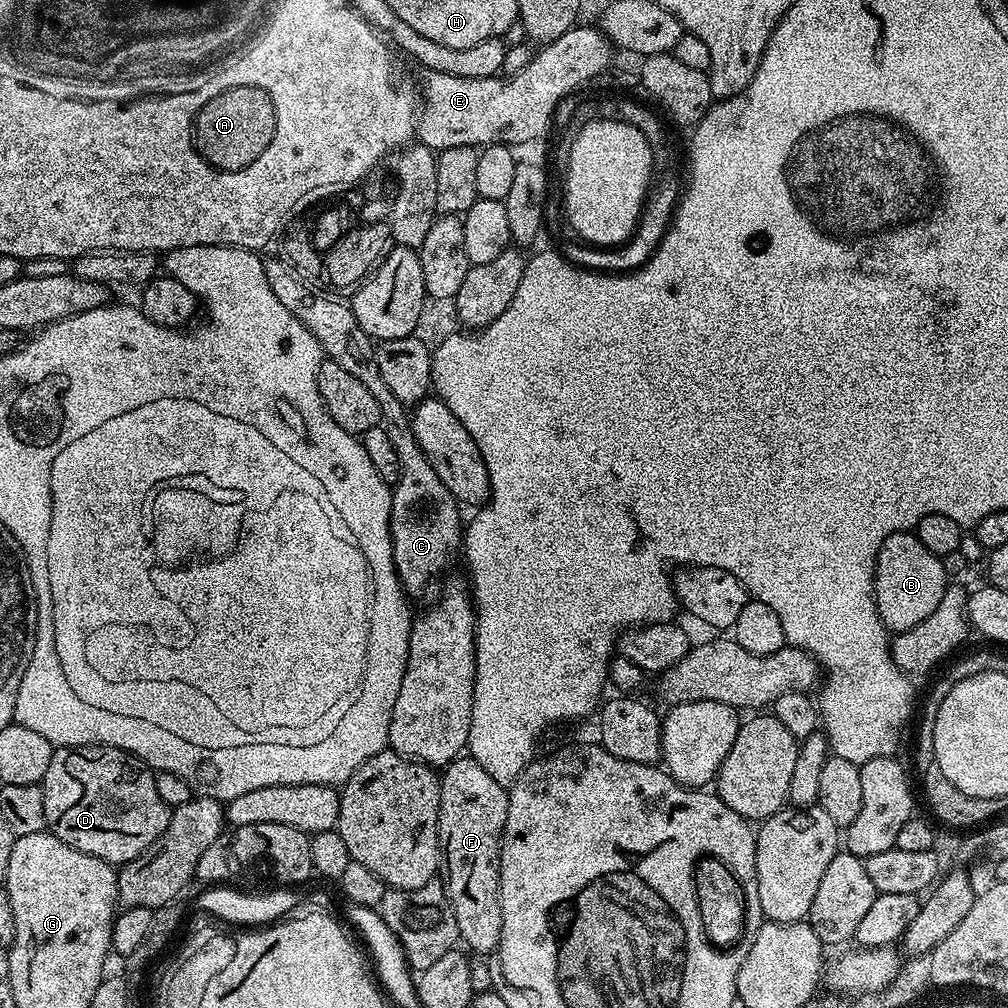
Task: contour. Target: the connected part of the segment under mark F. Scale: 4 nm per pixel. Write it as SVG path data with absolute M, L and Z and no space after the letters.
M464 754L440 776L440 834L446 861L446 891L465 949L495 953L500 947L500 839L506 826L508 793L471 755Z

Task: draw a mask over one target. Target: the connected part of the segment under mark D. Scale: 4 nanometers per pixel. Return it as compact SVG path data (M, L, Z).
M105 744L57 747L42 781L47 831L113 866L129 864L166 830L170 810L154 787L156 772L138 757Z

